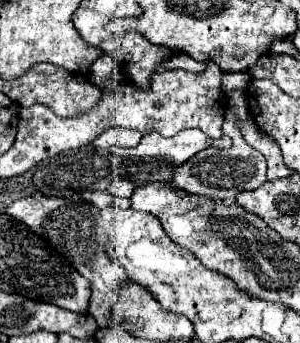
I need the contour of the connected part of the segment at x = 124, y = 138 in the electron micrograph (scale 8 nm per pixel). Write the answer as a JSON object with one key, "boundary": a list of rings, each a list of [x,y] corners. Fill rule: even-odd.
{"boundary":[[[109,127],[105,129],[97,139],[97,147],[111,147],[111,145],[121,145],[121,147],[135,147],[141,141],[141,133],[125,127]]]}

